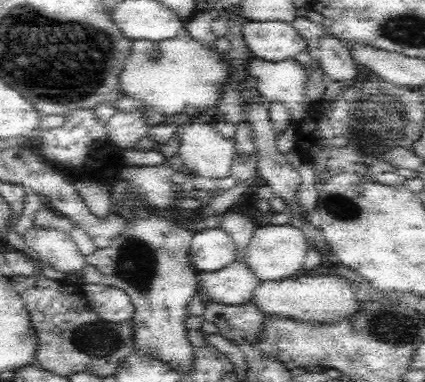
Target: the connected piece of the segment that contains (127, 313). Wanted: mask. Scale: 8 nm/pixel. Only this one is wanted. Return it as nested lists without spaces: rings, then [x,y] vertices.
[[[83,284],[83,294],[90,308],[104,321],[122,323],[132,319],[135,308],[130,296],[120,288],[100,284]]]

